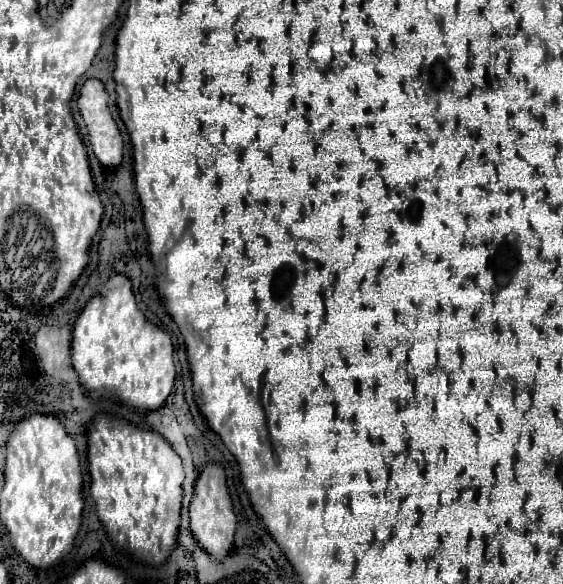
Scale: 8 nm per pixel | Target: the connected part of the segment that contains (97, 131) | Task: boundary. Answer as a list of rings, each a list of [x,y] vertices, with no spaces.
[[[86,79],[80,89],[78,107],[88,127],[96,159],[104,167],[118,167],[122,163],[122,135],[112,119],[108,107],[108,93],[100,79]]]

